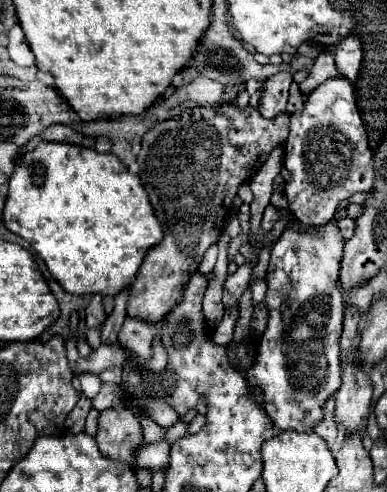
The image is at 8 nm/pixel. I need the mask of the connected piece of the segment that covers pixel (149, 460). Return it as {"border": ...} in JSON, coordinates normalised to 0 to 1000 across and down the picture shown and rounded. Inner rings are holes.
{"border":[[[429,892],[408,900],[367,900],[362,913],[351,913],[351,949],[382,953],[388,965],[403,957],[434,957],[434,929],[439,929],[439,900]]]}

